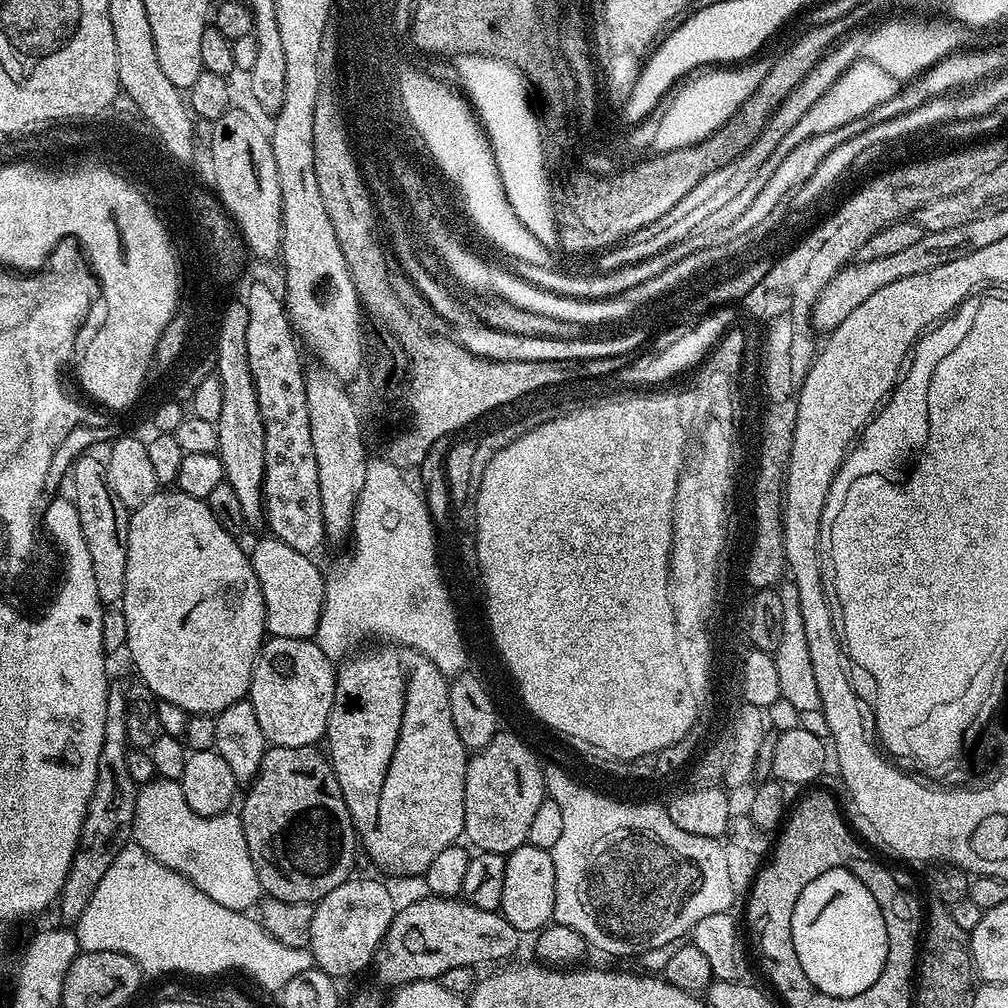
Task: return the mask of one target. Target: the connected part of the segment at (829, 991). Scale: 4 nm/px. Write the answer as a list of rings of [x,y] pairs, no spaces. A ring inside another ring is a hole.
[[[847,867],[831,868],[826,870],[826,874],[818,874],[818,878],[814,878],[808,889],[806,899],[798,900],[794,906],[794,918],[791,922],[794,950],[798,950],[798,962],[802,962],[806,978],[810,978],[810,982],[814,982],[818,990],[833,998],[862,994],[870,986],[874,986],[878,974],[882,974],[888,953],[886,922],[874,894],[870,894],[870,890],[866,890],[866,886],[862,886],[862,882],[856,877],[855,871]]]

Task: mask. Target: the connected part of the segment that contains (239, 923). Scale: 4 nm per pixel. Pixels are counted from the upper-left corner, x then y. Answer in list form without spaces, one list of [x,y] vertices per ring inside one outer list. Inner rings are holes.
[[[132,842],[110,862],[74,931],[80,952],[101,948],[124,953],[147,977],[170,972],[214,976],[237,968],[253,976],[266,991],[279,993],[294,974],[313,967],[312,953],[308,948],[282,946],[261,927],[259,919],[250,917],[218,906],[185,876],[162,866]]]

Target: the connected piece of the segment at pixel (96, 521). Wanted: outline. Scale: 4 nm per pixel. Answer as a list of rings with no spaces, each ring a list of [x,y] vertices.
[[[83,454],[77,457],[71,467],[70,482],[72,480],[73,486],[76,487],[74,499],[78,522],[82,522],[82,534],[86,537],[86,547],[90,550],[98,598],[105,606],[116,606],[123,601],[126,588],[126,542],[130,509],[118,502],[118,494],[112,492],[105,472],[105,461]]]

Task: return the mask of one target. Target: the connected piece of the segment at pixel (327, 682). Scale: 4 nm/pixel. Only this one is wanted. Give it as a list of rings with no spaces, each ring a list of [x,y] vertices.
[[[273,636],[265,643],[252,668],[248,696],[269,745],[277,748],[316,746],[325,739],[334,706],[336,669],[333,657],[326,655],[315,639]]]

